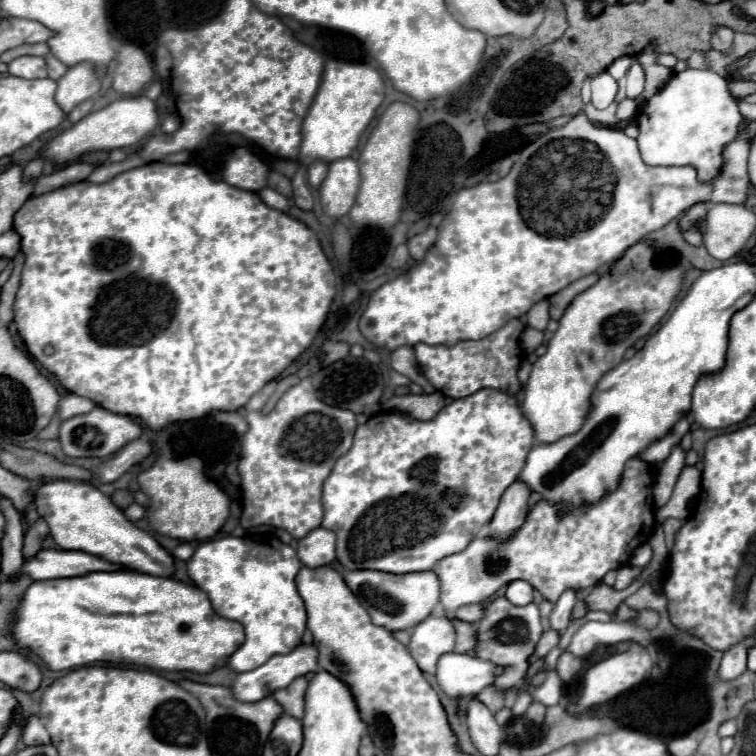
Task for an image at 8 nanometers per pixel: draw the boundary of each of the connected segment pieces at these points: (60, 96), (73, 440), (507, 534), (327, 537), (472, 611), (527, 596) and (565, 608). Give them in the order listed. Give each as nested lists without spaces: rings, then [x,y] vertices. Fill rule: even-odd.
[[[79,63],[57,81],[55,101],[63,109],[63,113],[71,113],[79,103],[93,99],[101,89],[101,81],[95,75],[95,67],[91,63]]]
[[[95,407],[87,415],[77,415],[61,423],[59,443],[65,455],[69,457],[107,457],[127,445],[127,441],[135,441],[141,435],[141,427],[127,415],[111,413],[103,407]]]
[[[515,481],[501,497],[501,503],[489,521],[489,537],[497,541],[507,541],[513,537],[515,529],[523,525],[527,517],[529,489],[525,483]]]
[[[317,527],[299,539],[297,545],[299,559],[305,567],[323,567],[335,559],[335,533]]]
[[[465,605],[465,607],[459,607],[457,613],[455,613],[455,617],[461,619],[461,621],[467,621],[467,623],[477,623],[483,617],[483,607],[481,605]]]
[[[511,581],[505,597],[513,605],[529,605],[533,601],[533,587],[527,581]]]
[[[567,589],[557,599],[557,603],[555,603],[555,607],[553,607],[551,615],[549,615],[549,621],[551,621],[553,629],[563,633],[569,627],[569,613],[575,607],[575,603],[577,603],[577,591],[573,591],[573,589]]]

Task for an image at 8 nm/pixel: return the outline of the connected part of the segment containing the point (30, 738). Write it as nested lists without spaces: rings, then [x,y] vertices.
[[[31,715],[21,721],[21,737],[23,737],[25,745],[45,745],[51,741],[41,717],[37,717],[37,715]]]

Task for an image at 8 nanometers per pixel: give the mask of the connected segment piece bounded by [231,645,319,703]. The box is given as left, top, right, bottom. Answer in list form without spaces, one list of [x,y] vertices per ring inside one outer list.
[[[299,645],[287,655],[273,655],[265,665],[253,671],[239,673],[231,683],[231,691],[237,701],[255,703],[317,669],[317,649],[313,645]]]

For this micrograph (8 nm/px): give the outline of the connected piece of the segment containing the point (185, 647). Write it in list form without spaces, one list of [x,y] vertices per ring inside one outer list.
[[[119,569],[119,571],[99,571],[99,573],[87,573],[83,577],[61,577],[61,579],[47,579],[47,581],[33,581],[27,591],[23,593],[17,609],[15,609],[15,617],[13,617],[13,627],[11,627],[11,637],[15,639],[15,643],[19,647],[31,649],[35,655],[39,655],[43,659],[43,663],[51,669],[51,671],[65,671],[65,669],[73,669],[73,667],[83,667],[83,665],[91,665],[91,663],[131,663],[131,665],[143,665],[147,669],[157,669],[157,671],[195,671],[195,673],[209,673],[213,671],[217,665],[223,665],[227,661],[227,657],[243,643],[243,625],[239,625],[237,621],[227,621],[219,615],[215,615],[211,603],[207,601],[207,595],[193,587],[193,585],[185,585],[181,581],[175,579],[165,579],[165,577],[155,577],[155,575],[147,575],[147,573],[137,573],[137,571],[127,571],[127,569]]]

